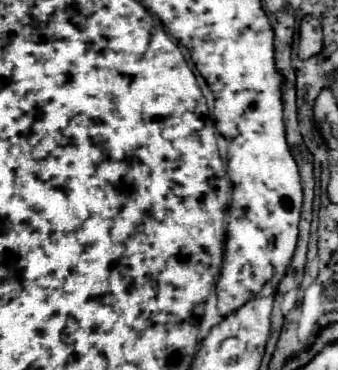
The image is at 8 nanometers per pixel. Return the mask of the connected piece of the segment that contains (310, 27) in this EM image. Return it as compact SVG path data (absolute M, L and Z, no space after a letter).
M304 16L300 22L300 50L302 60L318 54L322 50L322 26L314 16Z

